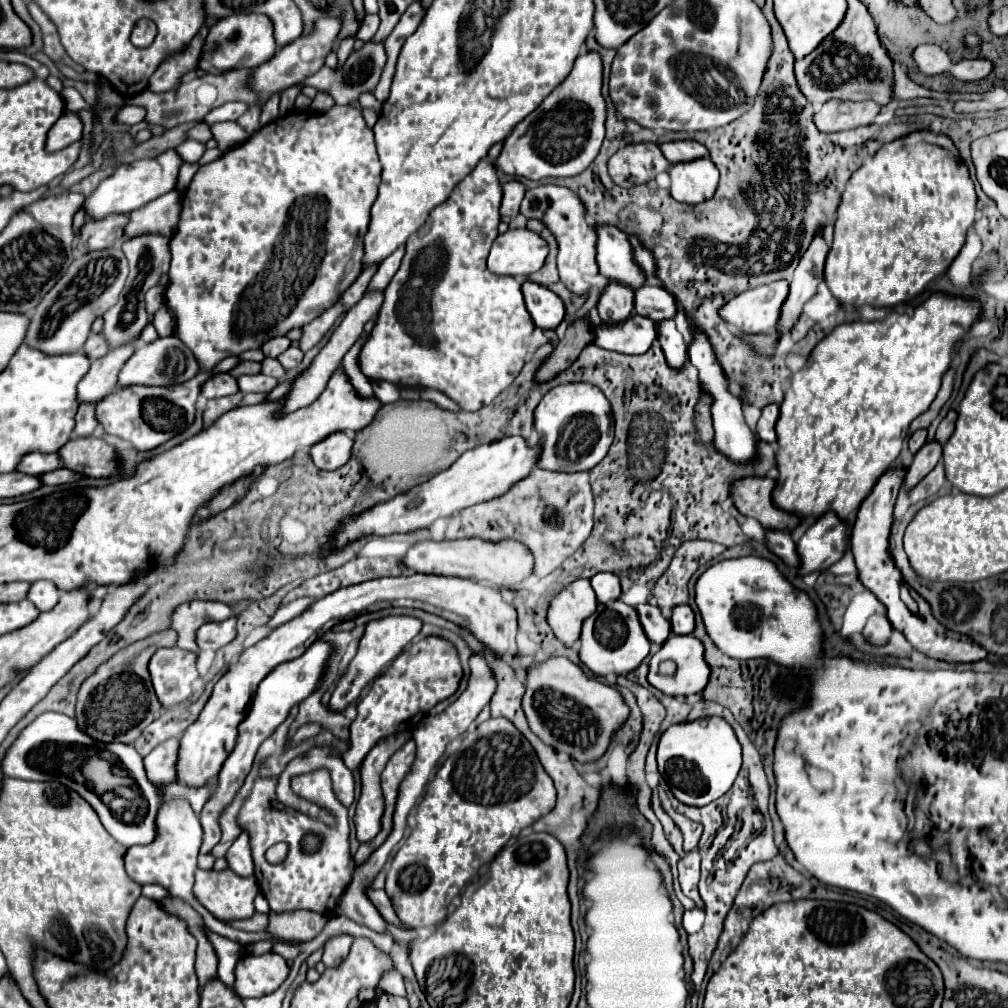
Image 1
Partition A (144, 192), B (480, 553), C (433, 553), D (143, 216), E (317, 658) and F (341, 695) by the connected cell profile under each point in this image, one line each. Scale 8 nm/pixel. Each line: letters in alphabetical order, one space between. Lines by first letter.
A
B C
D
E
F

